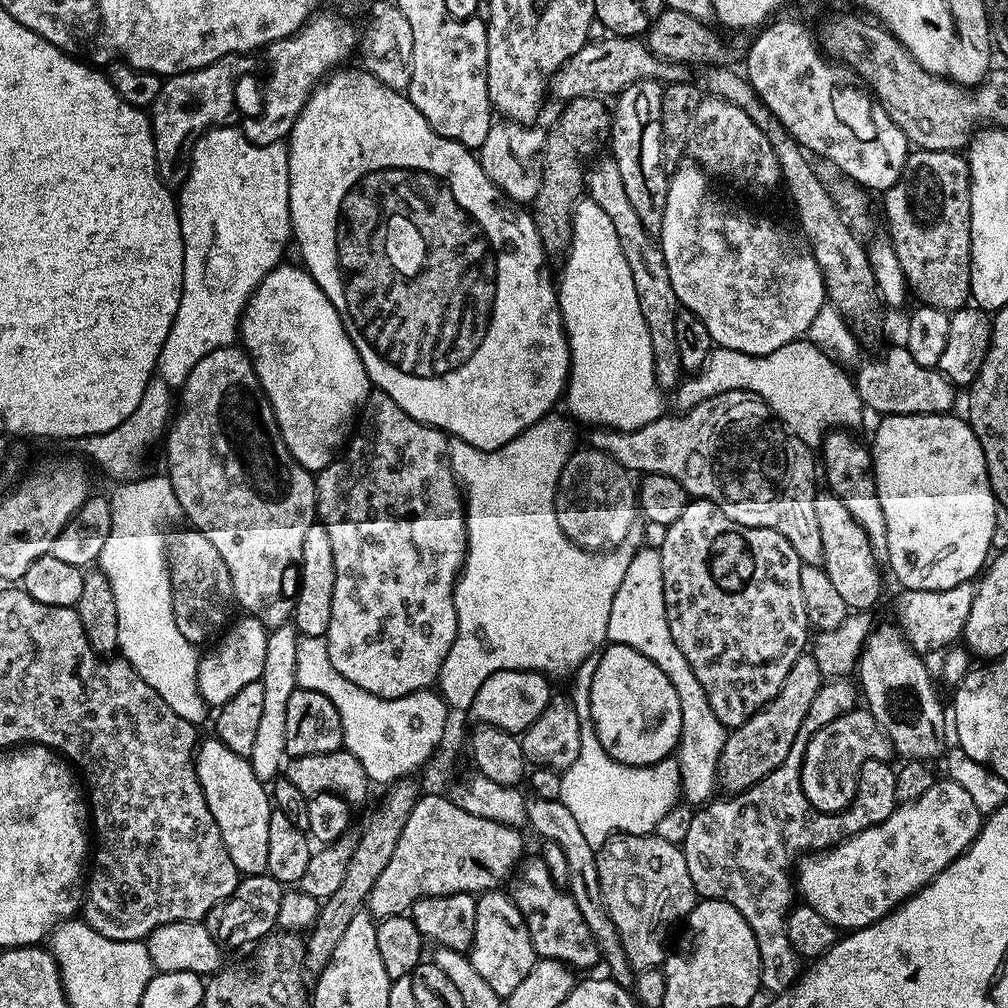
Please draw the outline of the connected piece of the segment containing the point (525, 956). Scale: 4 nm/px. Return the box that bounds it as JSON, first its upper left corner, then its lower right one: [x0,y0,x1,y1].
[470,891,538,998]

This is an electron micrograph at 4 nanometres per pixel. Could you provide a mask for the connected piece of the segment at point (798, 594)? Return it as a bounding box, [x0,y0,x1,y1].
[658,498,810,729]

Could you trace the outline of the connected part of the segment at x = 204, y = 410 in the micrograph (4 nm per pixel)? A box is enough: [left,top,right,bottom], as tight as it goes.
[166,346,317,630]

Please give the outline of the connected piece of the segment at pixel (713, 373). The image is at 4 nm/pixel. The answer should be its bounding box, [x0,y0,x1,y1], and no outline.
[675,338,866,446]

